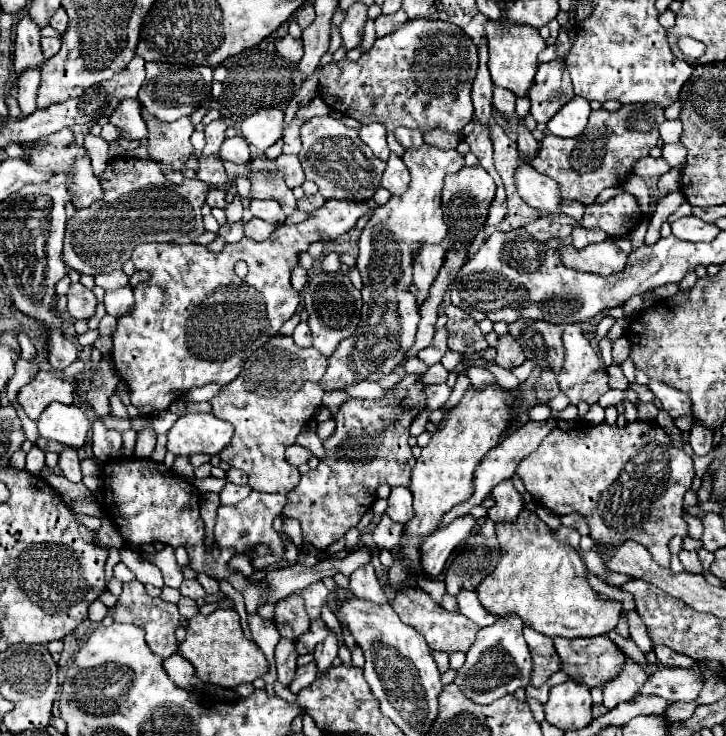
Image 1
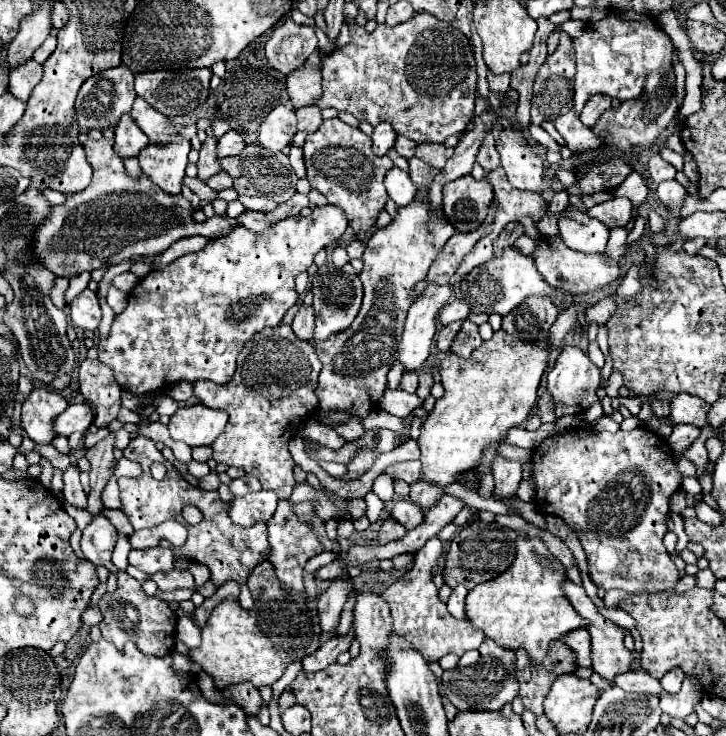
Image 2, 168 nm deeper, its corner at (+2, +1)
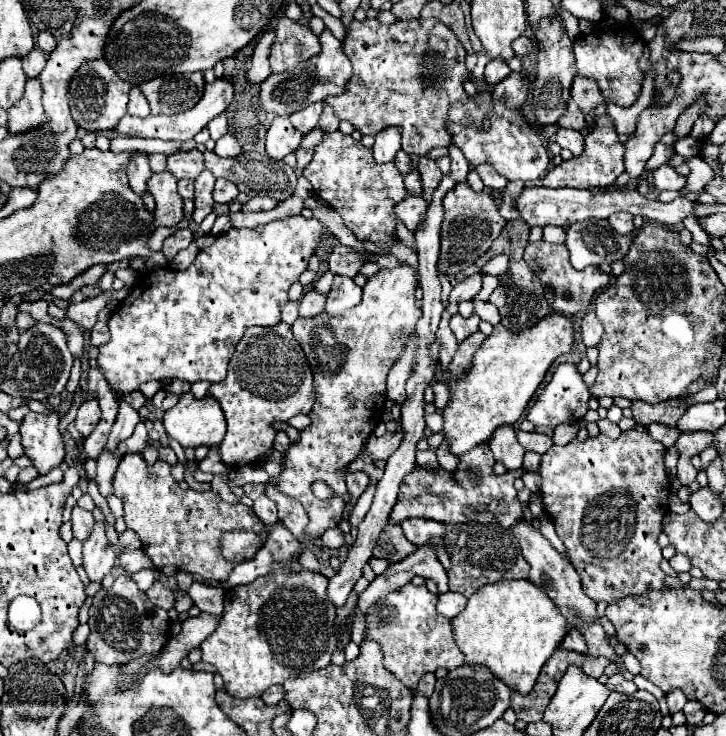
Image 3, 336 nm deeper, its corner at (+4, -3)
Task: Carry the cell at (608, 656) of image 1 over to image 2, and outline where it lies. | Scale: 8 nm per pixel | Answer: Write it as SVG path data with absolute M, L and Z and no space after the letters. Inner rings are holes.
M585 628L573 630L561 638L575 654L577 654L577 664L579 666L591 666L591 640L589 632Z

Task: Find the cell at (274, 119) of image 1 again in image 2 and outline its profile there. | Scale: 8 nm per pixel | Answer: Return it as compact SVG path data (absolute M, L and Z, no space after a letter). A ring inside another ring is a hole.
M279 104L263 120L263 124L259 128L259 142L263 148L267 148L271 152L279 152L291 144L295 132L297 132L295 110Z

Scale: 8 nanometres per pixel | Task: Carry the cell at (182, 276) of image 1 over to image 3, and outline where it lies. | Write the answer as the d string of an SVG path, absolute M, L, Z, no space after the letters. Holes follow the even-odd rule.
M289 216L257 228L231 228L217 236L211 246L203 248L187 270L159 268L147 272L109 318L111 340L99 348L99 370L119 396L139 390L139 386L149 380L177 378L189 384L199 380L223 380L223 376L227 376L231 352L245 330L281 322L279 306L289 300L289 286L307 270L309 258L327 236L327 226L317 218L307 220L303 216Z

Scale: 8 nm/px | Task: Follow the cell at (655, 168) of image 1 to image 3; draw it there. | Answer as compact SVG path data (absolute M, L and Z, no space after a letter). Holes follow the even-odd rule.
M663 164L653 172L653 186L657 190L681 190L685 186L685 176L679 176L671 166Z

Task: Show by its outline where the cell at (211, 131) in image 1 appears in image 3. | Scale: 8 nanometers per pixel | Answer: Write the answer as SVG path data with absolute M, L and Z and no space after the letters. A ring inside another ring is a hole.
M207 168L199 174L199 178L195 180L195 200L193 210L193 222L195 224L201 224L203 218L213 210L213 196L211 196L211 190L213 190L213 184L215 184L215 176L211 176L211 172L207 172Z

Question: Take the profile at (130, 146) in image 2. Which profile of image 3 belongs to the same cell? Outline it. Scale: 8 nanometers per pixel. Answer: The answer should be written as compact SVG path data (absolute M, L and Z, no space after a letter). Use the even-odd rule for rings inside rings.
M131 152L129 164L127 164L127 176L129 176L129 186L133 188L133 192L143 194L147 190L147 178L151 176L151 168L149 168L149 160L145 152Z

